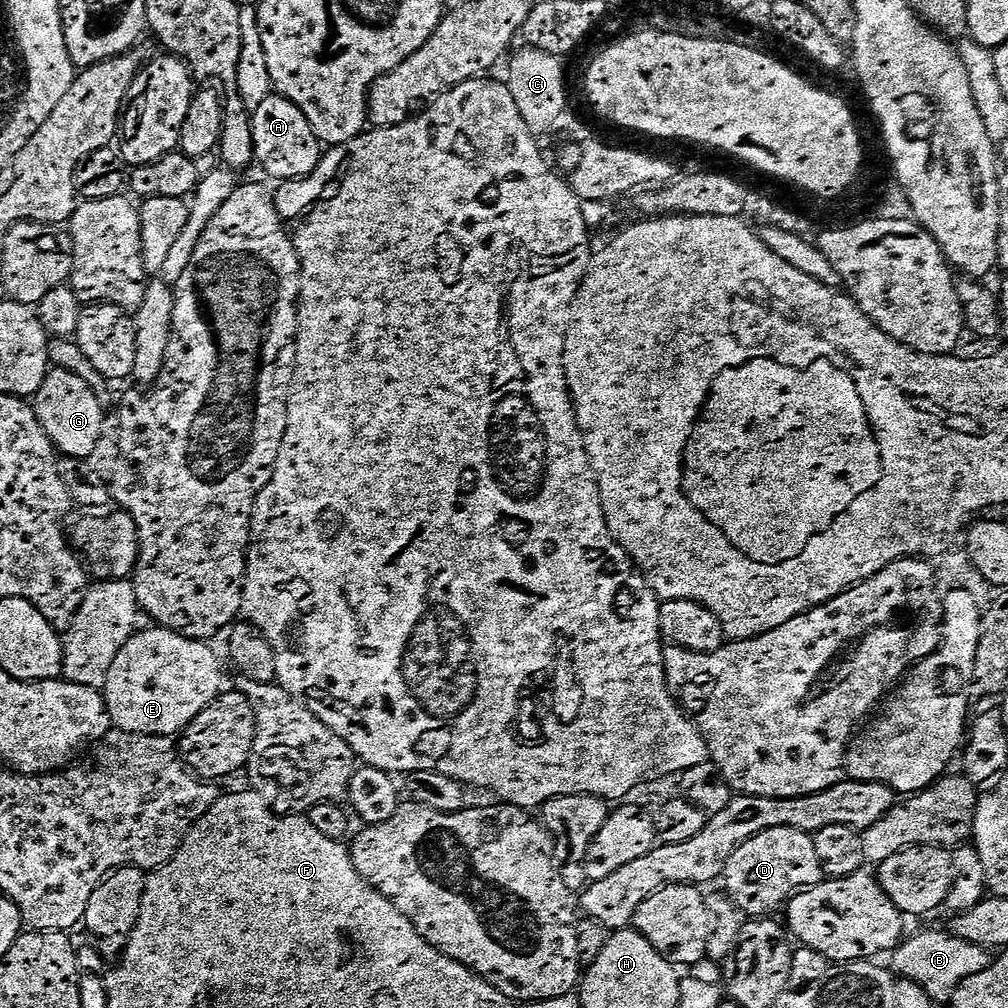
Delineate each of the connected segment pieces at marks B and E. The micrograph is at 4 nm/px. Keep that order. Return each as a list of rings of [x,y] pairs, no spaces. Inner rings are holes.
[[[951,931],[920,932],[917,936],[910,936],[899,945],[895,953],[895,971],[901,977],[914,981],[919,987],[921,984],[925,988],[924,992],[936,1002],[950,999],[952,991],[963,980],[971,981],[979,972],[985,972],[990,967],[989,949],[960,939]]]
[[[169,628],[137,631],[122,646],[103,686],[113,725],[134,734],[179,737],[206,709],[217,703],[224,668],[211,643],[191,640]]]

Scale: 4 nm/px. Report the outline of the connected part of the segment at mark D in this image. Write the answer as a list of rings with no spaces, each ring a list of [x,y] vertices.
[[[771,828],[762,830],[756,836],[751,836],[742,846],[734,850],[730,862],[724,867],[722,884],[728,887],[732,900],[745,912],[748,918],[772,918],[776,911],[783,909],[797,894],[815,888],[825,879],[823,868],[820,867],[820,858],[816,849],[816,841],[809,833],[793,828]]]

